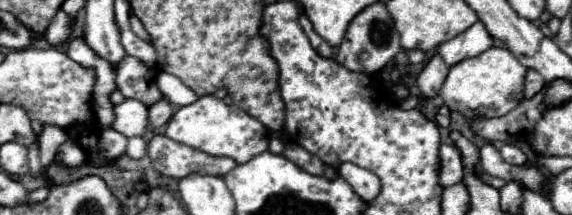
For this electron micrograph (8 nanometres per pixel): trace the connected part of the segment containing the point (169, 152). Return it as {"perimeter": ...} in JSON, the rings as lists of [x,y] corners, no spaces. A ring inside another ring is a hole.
{"perimeter":[[[154,135],[148,143],[148,157],[160,175],[184,179],[192,173],[224,177],[236,163],[230,157],[212,157],[188,145],[176,143],[166,135]]]}

